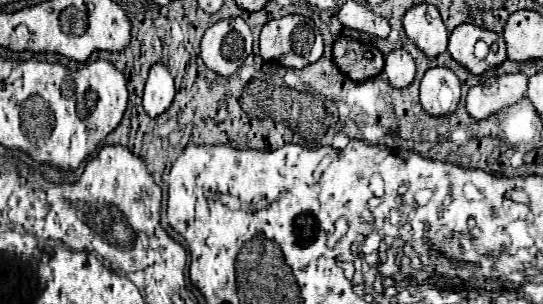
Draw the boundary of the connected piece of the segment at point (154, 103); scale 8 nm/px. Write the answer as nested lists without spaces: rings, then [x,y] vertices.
[[[152,65],[146,87],[144,87],[144,97],[142,97],[142,107],[150,117],[162,115],[174,99],[174,79],[168,73],[164,65]]]

